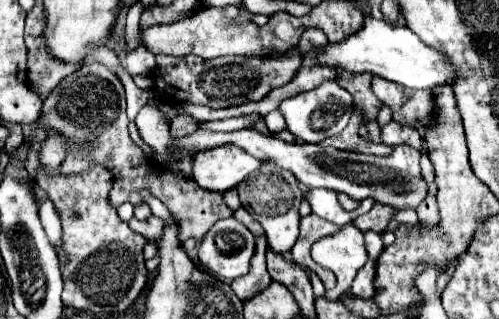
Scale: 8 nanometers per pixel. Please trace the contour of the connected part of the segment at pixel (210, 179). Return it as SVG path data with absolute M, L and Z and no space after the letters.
M218 146L198 152L192 164L192 178L204 190L226 192L236 188L248 174L260 170L262 162L238 146Z

